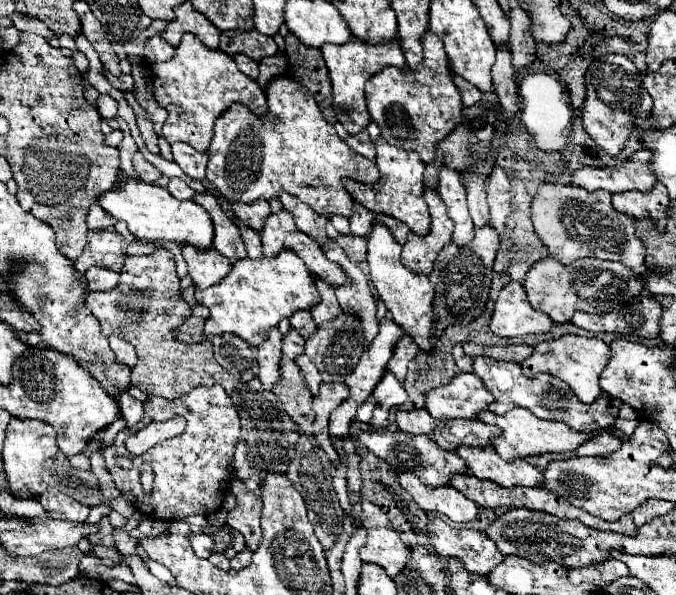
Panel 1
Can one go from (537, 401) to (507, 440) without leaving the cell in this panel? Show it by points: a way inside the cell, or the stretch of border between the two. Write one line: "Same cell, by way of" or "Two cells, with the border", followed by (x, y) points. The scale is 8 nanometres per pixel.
Two cells, with the border (488, 409), (495, 414), (503, 415), (514, 407), (520, 406), (530, 410), (537, 418), (563, 422), (563, 424), (577, 432), (596, 432)

